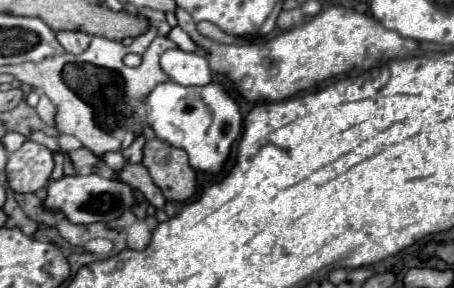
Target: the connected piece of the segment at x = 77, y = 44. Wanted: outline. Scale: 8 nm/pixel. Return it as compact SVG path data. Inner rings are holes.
M57 32L57 40L69 54L81 54L89 48L91 36L85 32Z

